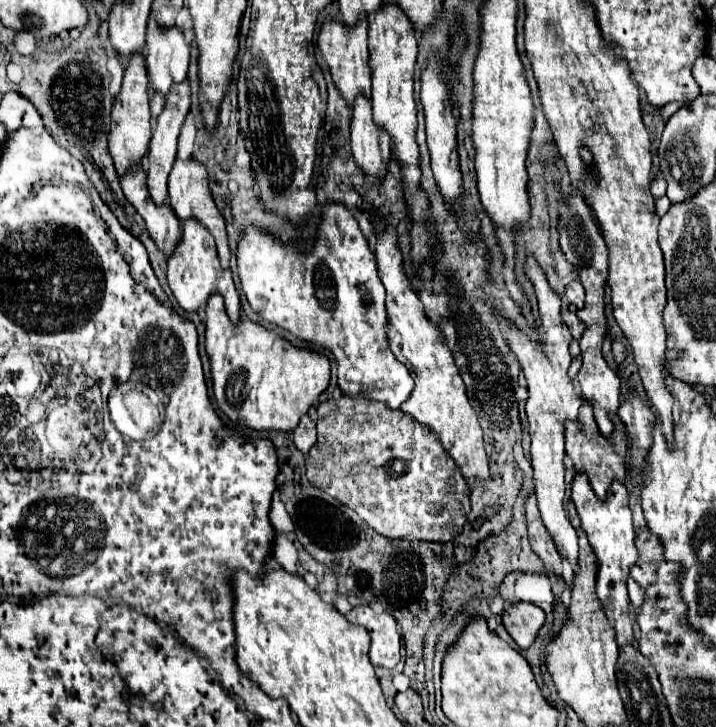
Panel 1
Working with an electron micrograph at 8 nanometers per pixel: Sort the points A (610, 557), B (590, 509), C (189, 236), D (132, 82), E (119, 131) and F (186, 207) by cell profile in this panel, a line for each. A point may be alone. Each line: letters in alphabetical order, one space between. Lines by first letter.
A B
C
D E
F

